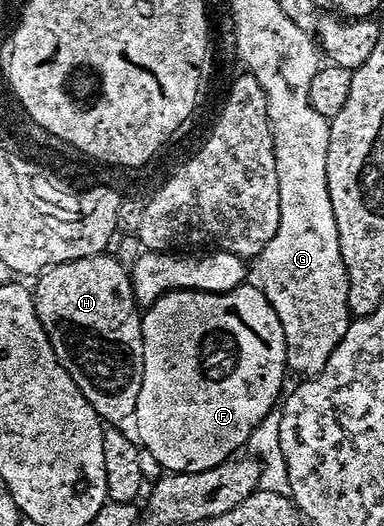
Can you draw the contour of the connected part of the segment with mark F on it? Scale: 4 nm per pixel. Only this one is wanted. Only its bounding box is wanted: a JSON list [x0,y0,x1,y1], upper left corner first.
[132,284,288,473]

